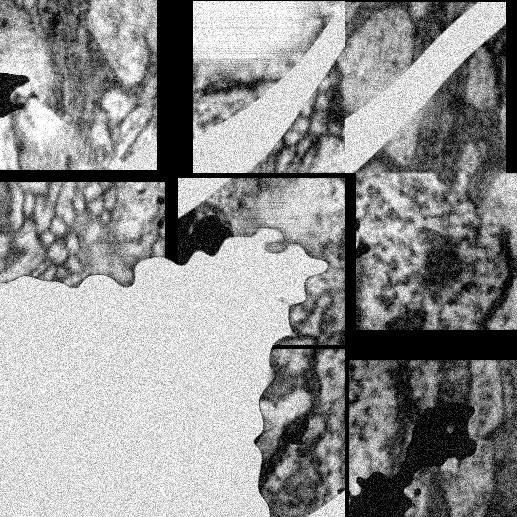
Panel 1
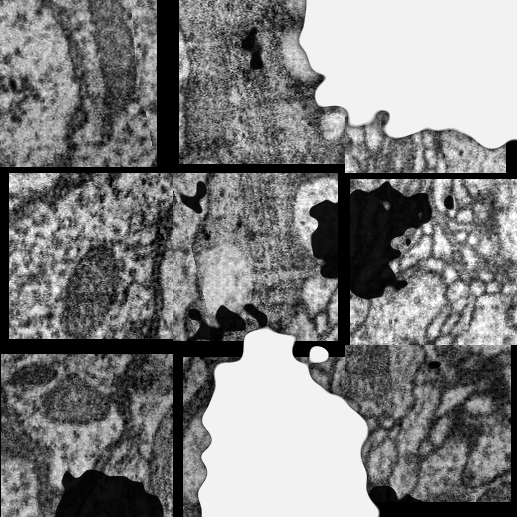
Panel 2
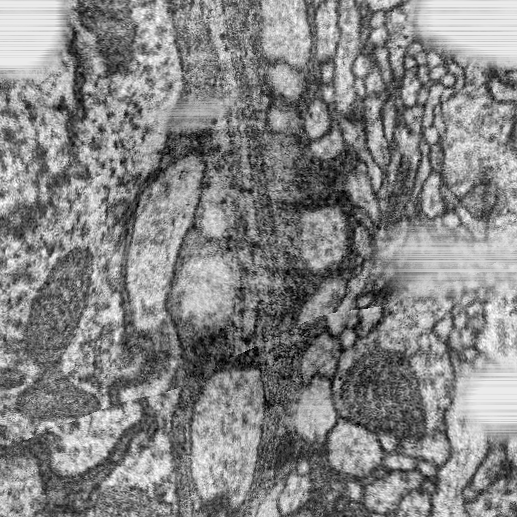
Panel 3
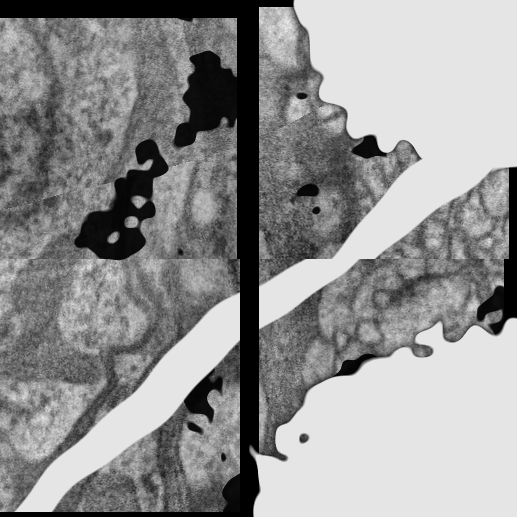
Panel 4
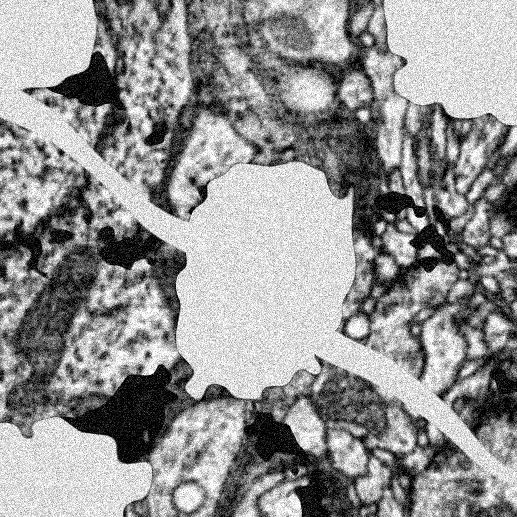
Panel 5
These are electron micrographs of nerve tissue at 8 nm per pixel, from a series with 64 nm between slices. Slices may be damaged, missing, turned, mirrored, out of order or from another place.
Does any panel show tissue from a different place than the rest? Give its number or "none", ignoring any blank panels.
none

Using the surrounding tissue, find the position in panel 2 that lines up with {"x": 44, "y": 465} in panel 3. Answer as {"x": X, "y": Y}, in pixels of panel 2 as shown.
{"x": 35, "y": 486}

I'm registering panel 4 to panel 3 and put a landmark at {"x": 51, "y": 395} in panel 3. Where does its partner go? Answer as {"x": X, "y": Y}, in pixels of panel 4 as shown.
{"x": 47, "y": 353}

